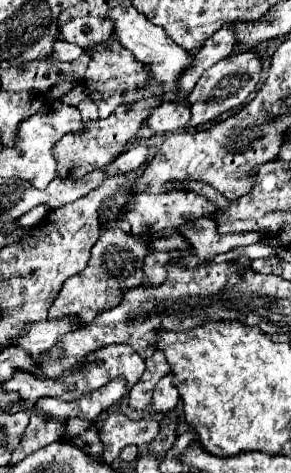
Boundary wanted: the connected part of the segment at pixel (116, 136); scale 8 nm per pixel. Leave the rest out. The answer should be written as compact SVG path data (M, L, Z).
M145 88L145 90L139 92L139 100L131 106L131 110L127 110L125 106L119 106L105 120L85 122L83 134L67 134L67 136L63 136L63 140L57 142L57 146L55 146L59 178L71 178L73 176L73 180L79 180L87 172L93 172L97 168L105 168L107 164L111 164L125 150L125 144L139 132L141 124L153 112L153 108L157 104L161 104L161 102L163 102L161 98L151 96L151 88Z

